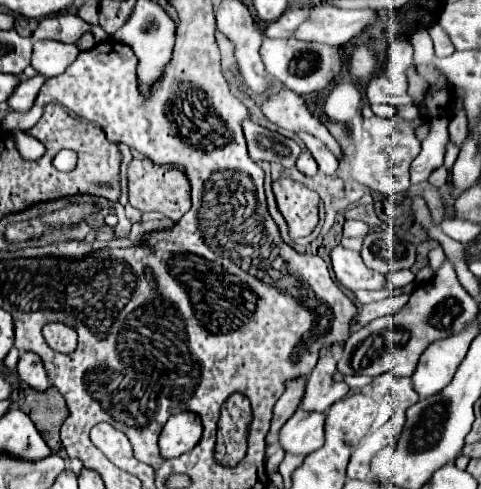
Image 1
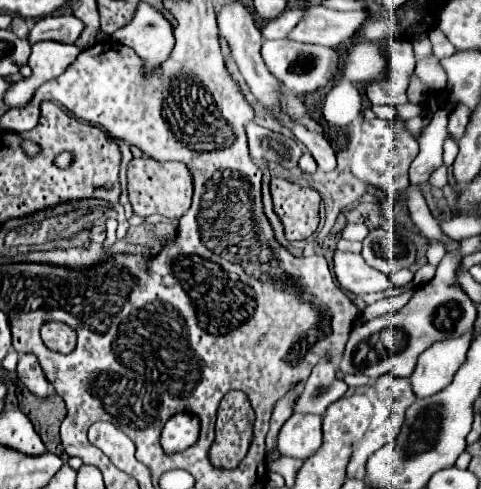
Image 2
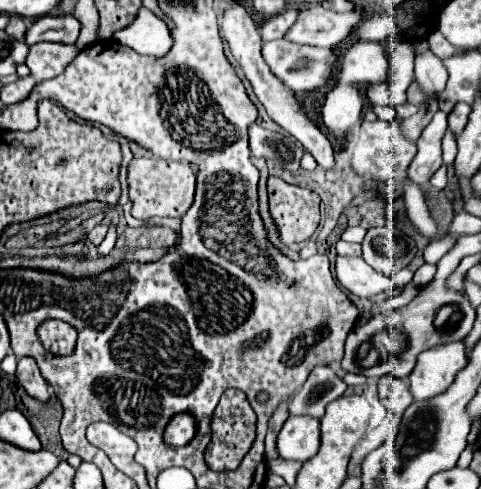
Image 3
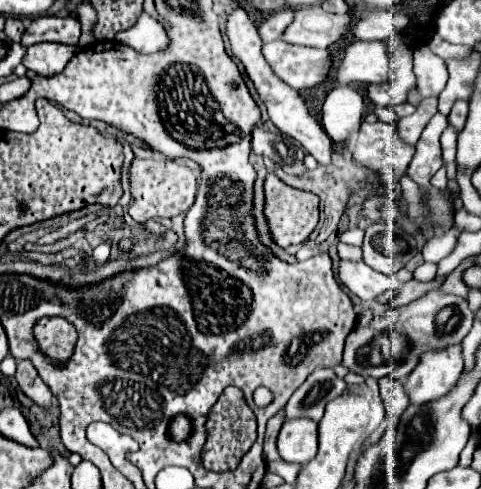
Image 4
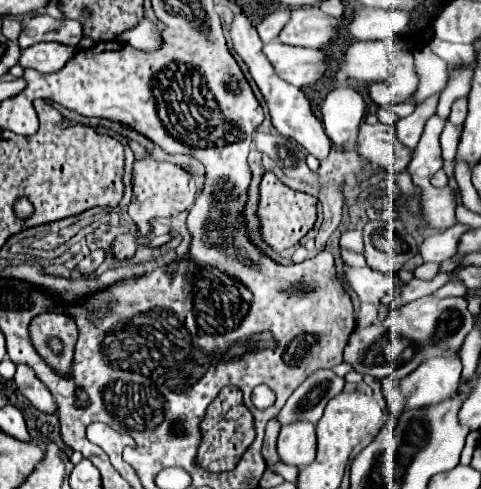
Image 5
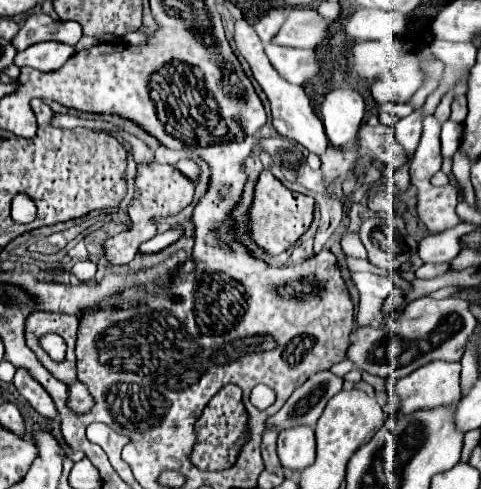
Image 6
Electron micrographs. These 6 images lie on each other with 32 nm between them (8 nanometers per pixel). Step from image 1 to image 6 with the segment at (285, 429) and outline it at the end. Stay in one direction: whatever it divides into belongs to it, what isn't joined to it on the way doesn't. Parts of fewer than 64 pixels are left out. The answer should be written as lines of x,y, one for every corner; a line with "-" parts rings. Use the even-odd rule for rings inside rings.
300,426
284,430
278,436
278,458
284,468
300,472
314,462
314,430
310,426

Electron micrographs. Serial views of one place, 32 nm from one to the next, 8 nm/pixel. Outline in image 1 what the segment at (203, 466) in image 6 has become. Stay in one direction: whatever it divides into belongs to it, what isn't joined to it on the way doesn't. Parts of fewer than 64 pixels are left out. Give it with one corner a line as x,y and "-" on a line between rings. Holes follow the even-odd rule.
234,392
226,398
218,420
218,438
214,446
214,460
222,466
236,466
248,450
248,428
252,420
250,400

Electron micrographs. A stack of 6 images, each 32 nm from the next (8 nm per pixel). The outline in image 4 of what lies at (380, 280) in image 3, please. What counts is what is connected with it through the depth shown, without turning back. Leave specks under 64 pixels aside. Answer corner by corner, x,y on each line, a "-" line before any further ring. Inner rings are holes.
340,260
338,278
362,302
374,302
384,292
398,288
398,284
392,276
380,274
366,264
354,264
354,262
346,262
346,260

